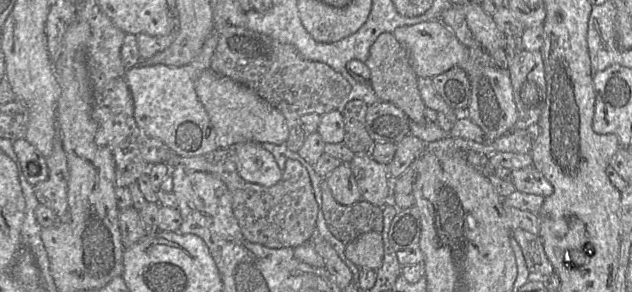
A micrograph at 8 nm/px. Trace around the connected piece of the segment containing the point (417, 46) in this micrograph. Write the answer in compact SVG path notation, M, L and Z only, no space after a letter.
M429 20L401 26L393 32L398 42L406 49L417 77L433 78L453 67L461 66L468 59L468 48L461 44L455 34L440 20Z

